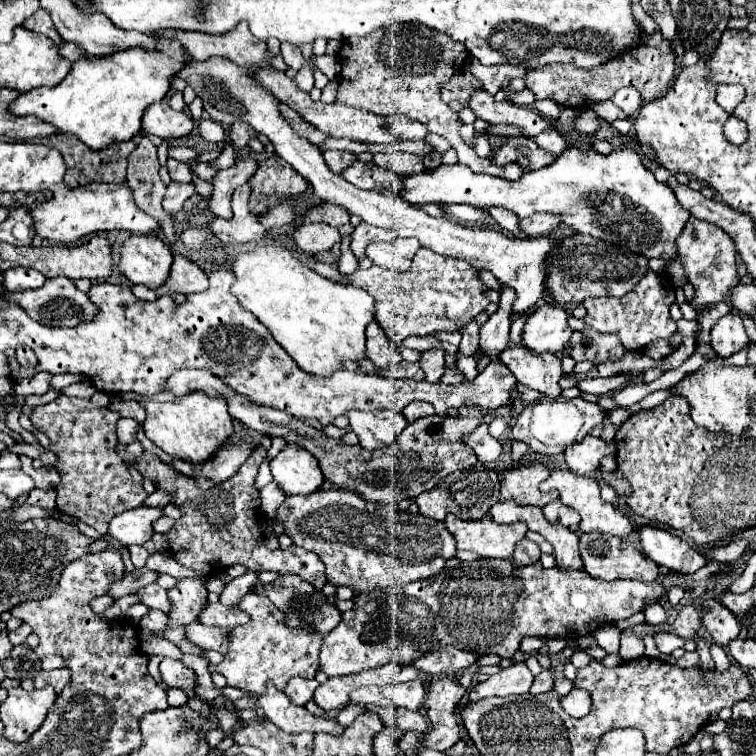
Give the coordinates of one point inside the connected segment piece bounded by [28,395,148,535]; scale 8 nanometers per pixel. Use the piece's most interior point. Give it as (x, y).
(95, 485)

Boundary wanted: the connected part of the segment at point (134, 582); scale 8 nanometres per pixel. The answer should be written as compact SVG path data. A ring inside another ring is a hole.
M146 567L134 569L134 573L126 573L122 581L114 583L108 593L110 593L114 599L120 599L120 597L124 597L124 595L132 595L134 591L144 589L146 585L154 583L156 579L158 579L158 573L156 573L156 571L150 571L150 569L146 569Z

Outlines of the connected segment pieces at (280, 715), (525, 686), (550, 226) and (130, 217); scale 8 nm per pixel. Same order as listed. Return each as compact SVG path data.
M268 687L268 691L258 699L260 707L264 709L268 721L276 723L286 733L332 733L340 737L344 733L344 727L334 719L316 717L306 711L306 707L294 705L284 691L278 691L276 687Z
M514 663L512 667L502 669L500 673L474 685L470 689L470 701L478 701L478 699L490 697L490 695L502 695L502 697L524 695L524 693L528 693L532 681L534 681L534 675L526 667L526 663Z
M534 213L534 215L530 215L530 217L520 221L520 227L530 237L546 235L546 233L554 231L558 225L560 225L560 217L558 215L550 215L550 213Z
M90 183L84 187L84 191L62 187L58 193L54 193L52 199L30 205L28 211L34 219L34 229L38 231L38 237L60 245L72 245L80 237L100 231L124 229L132 233L152 233L154 229L158 229L158 221L138 209L134 199L130 199L130 189L118 183Z

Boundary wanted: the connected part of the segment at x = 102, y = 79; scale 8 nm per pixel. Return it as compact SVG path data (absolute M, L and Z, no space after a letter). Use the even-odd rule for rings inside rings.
M156 35L156 49L146 51L142 47L130 47L126 51L118 51L114 55L98 57L98 59L86 59L80 57L72 63L70 73L58 83L56 87L40 87L32 89L28 93L22 93L12 105L10 111L14 115L36 115L38 119L52 123L60 133L74 133L86 143L90 149L102 149L118 141L130 141L140 129L142 129L142 115L144 109L156 101L162 101L170 89L170 81L186 67L186 51L184 47L168 39L164 35Z

